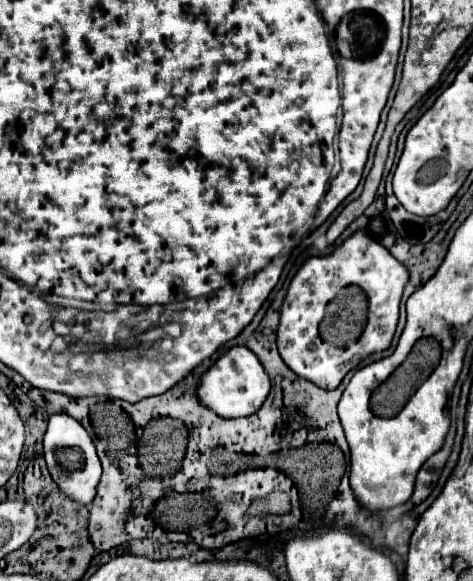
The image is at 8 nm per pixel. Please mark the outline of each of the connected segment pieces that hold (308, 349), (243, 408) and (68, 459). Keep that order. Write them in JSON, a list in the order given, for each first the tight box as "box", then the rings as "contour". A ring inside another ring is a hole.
[{"box":[278,231,410,391],"contour":[[[356,231],[350,235],[340,247],[336,247],[330,255],[310,257],[294,275],[286,299],[280,309],[280,325],[278,325],[278,351],[282,361],[306,381],[318,381],[318,387],[326,385],[328,391],[342,381],[330,381],[326,377],[326,369],[322,369],[322,361],[318,361],[318,349],[322,349],[322,339],[318,333],[318,325],[324,319],[326,303],[334,299],[340,287],[360,285],[368,295],[368,325],[360,337],[362,359],[368,355],[386,351],[392,343],[396,325],[398,325],[398,307],[400,297],[410,279],[410,273],[404,263],[400,263],[378,239],[374,239],[366,231]]]},{"box":[196,347,270,419],"contour":[[[232,347],[200,377],[196,397],[204,407],[212,409],[218,417],[236,419],[254,415],[268,397],[268,391],[270,391],[270,379],[258,357],[246,347]]]},{"box":[44,413,102,507],"contour":[[[64,413],[50,415],[48,431],[44,435],[44,459],[48,463],[48,471],[52,479],[62,489],[62,493],[74,499],[76,503],[88,507],[96,495],[96,485],[102,475],[102,465],[88,431],[70,415]]]}]

